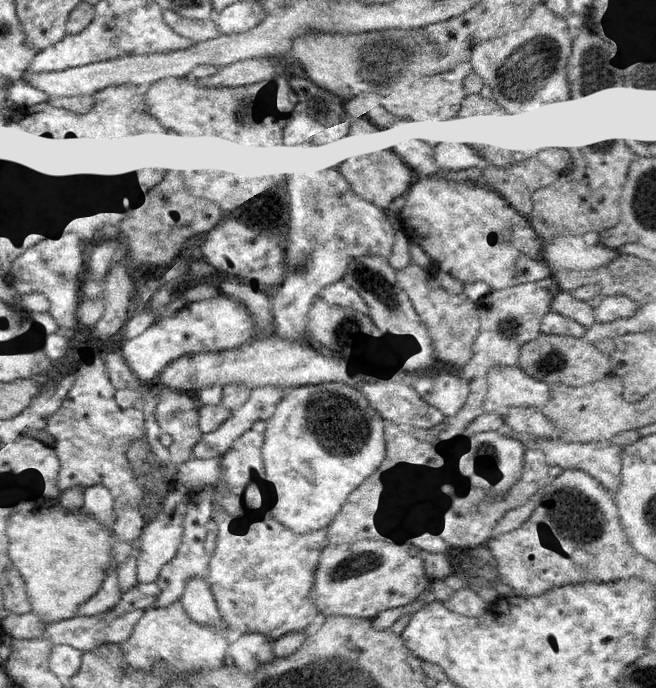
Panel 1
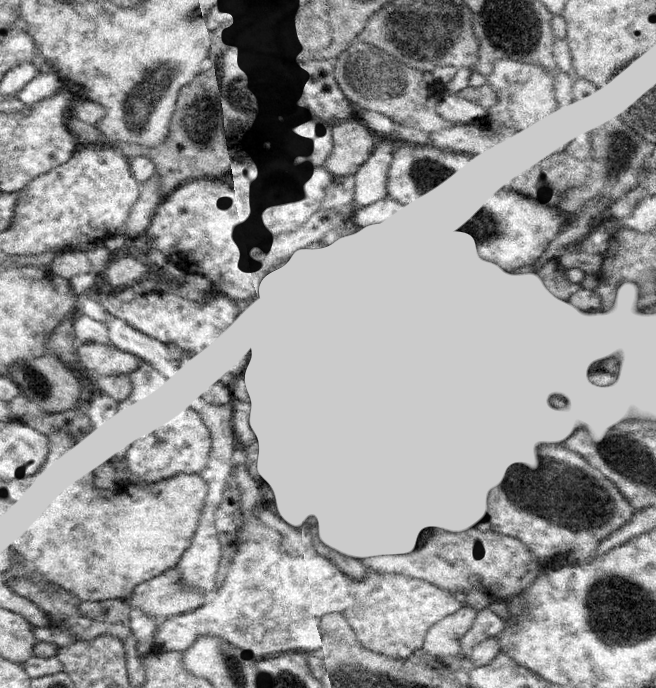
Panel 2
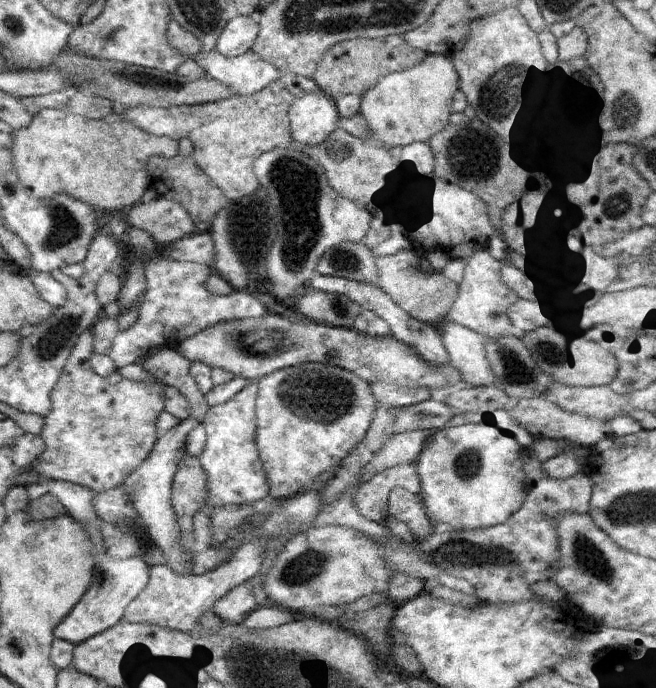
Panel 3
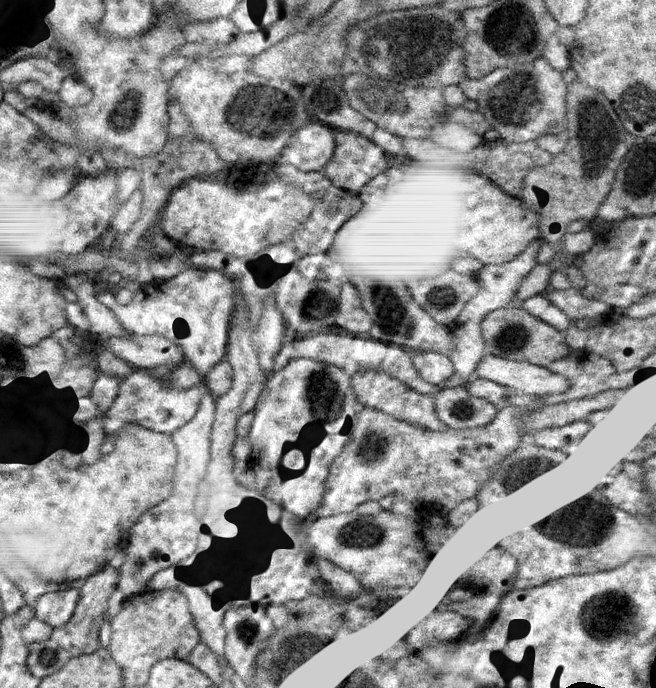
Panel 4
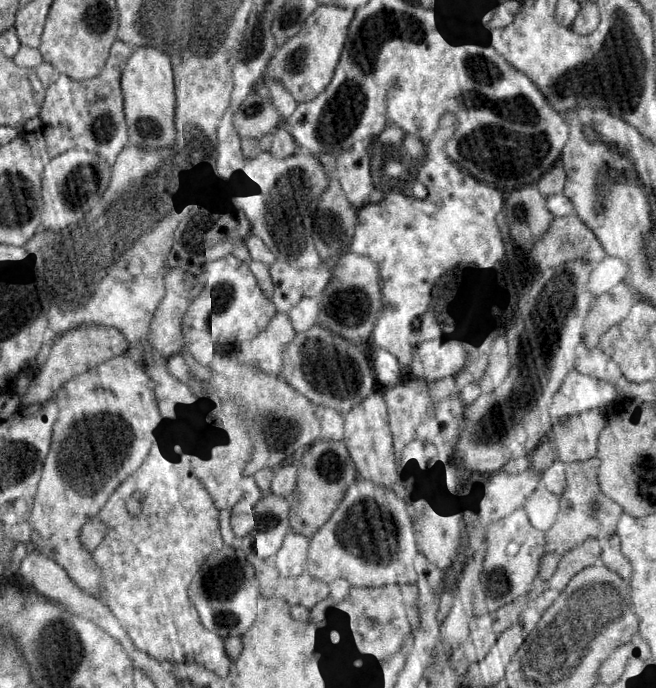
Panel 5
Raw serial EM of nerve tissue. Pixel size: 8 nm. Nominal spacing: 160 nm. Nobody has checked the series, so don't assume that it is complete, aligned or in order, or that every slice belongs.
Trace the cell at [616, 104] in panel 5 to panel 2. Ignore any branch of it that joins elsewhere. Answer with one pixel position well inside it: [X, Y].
[23, 146]

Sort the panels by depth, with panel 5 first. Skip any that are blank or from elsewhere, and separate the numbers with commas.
5, 2, 4, 1, 3

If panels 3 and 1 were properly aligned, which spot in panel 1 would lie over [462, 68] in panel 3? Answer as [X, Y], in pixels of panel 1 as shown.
[473, 51]

